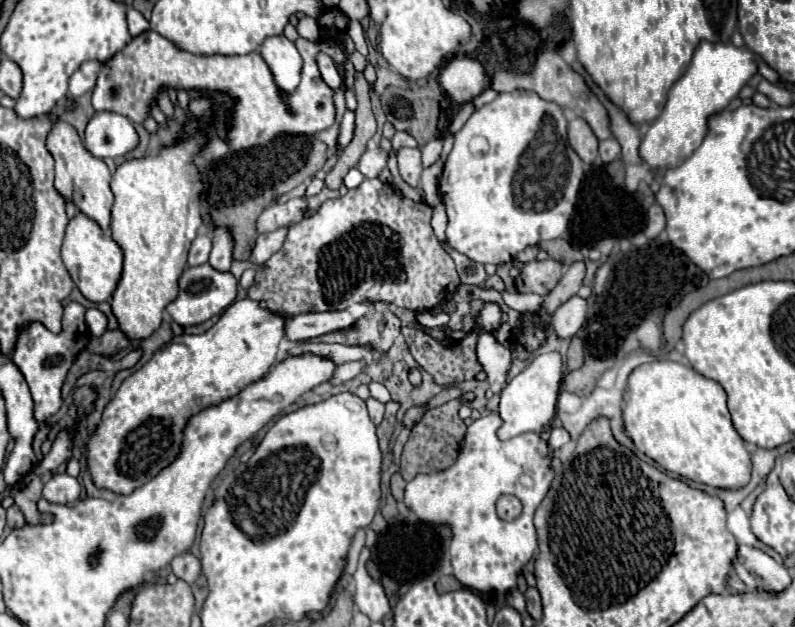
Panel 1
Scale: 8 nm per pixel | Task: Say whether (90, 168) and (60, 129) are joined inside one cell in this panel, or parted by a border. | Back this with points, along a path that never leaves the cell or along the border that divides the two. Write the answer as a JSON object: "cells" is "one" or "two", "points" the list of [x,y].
{"cells":"one","points":[[73,149],[68,141]]}

